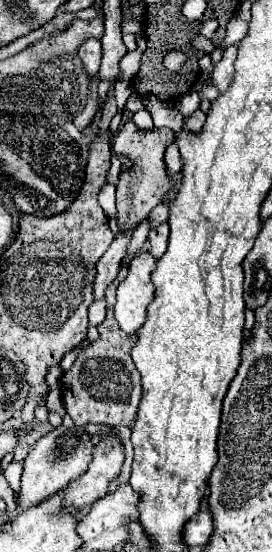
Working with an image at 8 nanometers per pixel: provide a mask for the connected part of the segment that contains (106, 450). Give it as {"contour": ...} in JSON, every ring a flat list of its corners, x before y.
{"contour":[[118,432,104,434,104,438,94,446,92,462,80,480,74,480,64,490,64,504,70,508,86,510,108,492,108,484,120,474,124,462,124,444]]}

